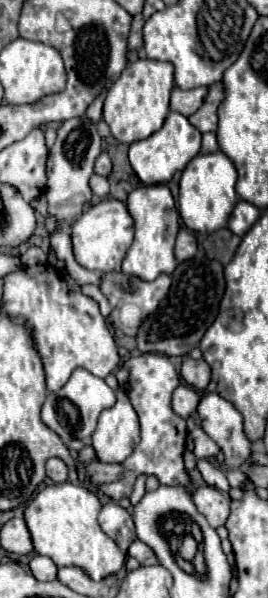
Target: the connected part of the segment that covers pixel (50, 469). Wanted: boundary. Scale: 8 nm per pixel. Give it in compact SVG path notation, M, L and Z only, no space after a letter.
M50 458L46 462L46 474L52 482L66 482L68 480L68 468L60 458Z

